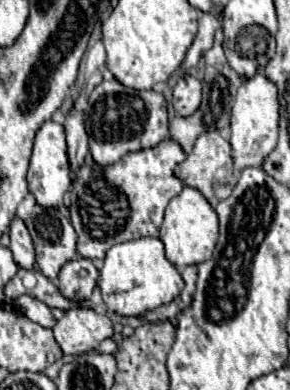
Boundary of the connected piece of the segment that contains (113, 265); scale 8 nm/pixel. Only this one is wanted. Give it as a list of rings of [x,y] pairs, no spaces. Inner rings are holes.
[[[141,237],[113,245],[107,251],[105,265],[99,271],[97,287],[101,291],[103,303],[113,313],[121,317],[143,317],[147,311],[171,303],[183,289],[183,279],[179,271],[167,261],[163,243],[153,237]]]

